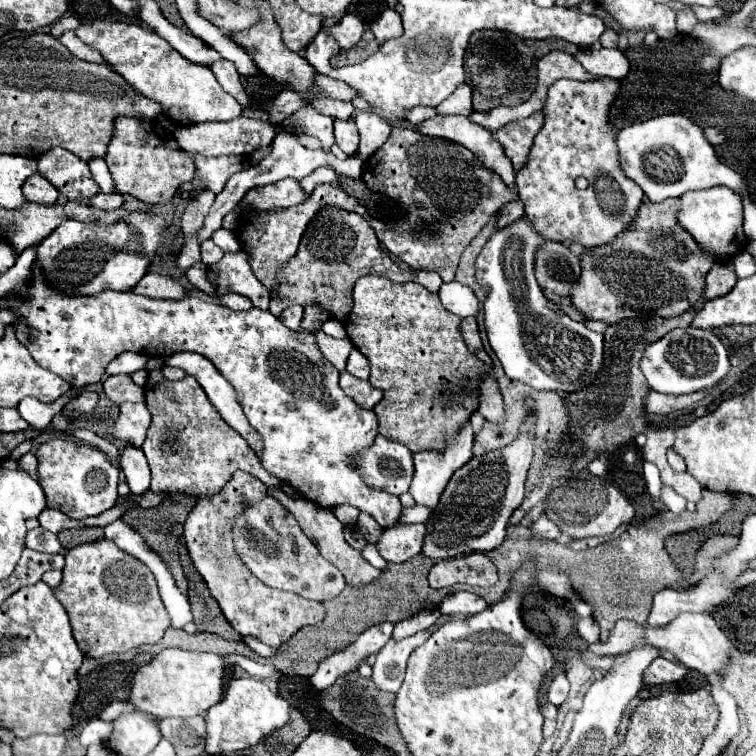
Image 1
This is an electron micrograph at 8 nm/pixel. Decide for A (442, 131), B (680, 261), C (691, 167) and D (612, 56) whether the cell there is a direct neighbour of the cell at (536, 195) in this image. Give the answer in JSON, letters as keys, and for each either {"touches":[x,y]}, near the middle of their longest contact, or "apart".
{"A":{"touches":[515,179]},"B":{"touches":[621,231]},"C":{"touches":[624,170]},"D":{"touches":[609,77]}}

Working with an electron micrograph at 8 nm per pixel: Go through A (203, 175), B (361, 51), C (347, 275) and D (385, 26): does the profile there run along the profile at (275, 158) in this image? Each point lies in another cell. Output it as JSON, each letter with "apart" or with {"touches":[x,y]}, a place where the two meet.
{"A":{"touches":[233,175]},"B":"apart","C":"apart","D":"apart"}

